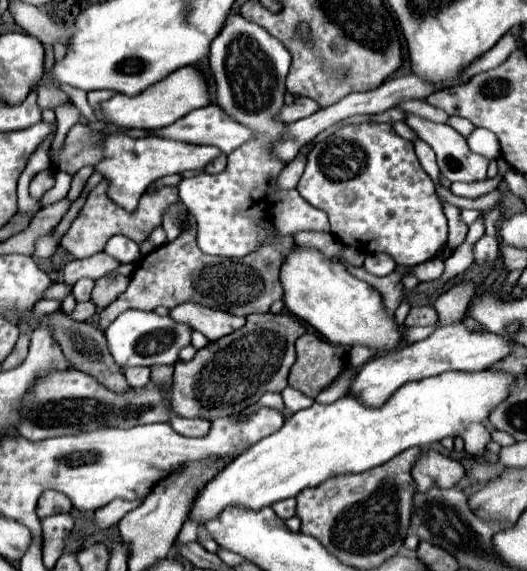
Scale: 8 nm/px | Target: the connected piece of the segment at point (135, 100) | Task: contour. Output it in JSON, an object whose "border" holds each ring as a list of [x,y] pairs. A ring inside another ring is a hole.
{"border":[[[184,66],[172,72],[168,78],[160,80],[160,84],[154,84],[152,88],[146,88],[142,94],[126,96],[126,94],[114,94],[110,100],[102,104],[102,116],[106,122],[124,126],[124,128],[164,128],[176,122],[178,118],[186,116],[188,112],[208,106],[210,94],[208,94],[208,80],[196,66]]]}

